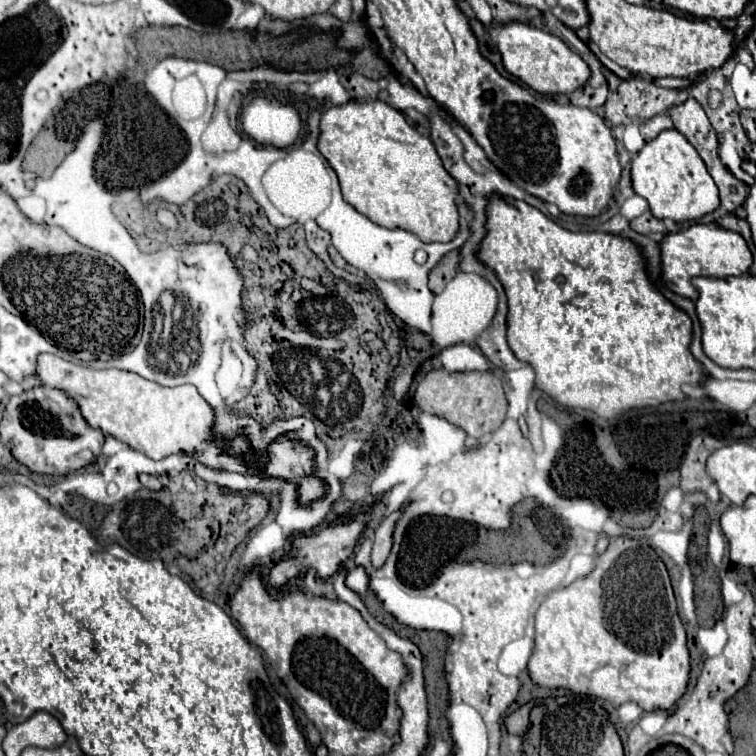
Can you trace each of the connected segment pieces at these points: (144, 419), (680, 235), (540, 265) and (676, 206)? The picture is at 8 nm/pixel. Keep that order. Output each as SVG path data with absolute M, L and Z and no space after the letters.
M55 354L37 356L37 376L45 386L63 390L79 406L85 422L91 428L115 436L117 440L147 454L153 460L185 452L197 456L199 462L211 468L247 472L245 464L239 462L237 456L249 452L249 442L245 440L245 436L235 438L233 442L229 442L229 446L213 442L209 436L209 428L213 426L213 408L205 404L197 388L191 384L165 388L133 372L123 372L117 368L93 370L67 362Z
M693 224L681 232L669 232L659 242L659 248L661 248L661 278L665 286L671 292L691 300L697 300L697 290L691 284L693 276L729 278L745 274L753 264L753 256L741 234L705 224Z
M491 194L487 198L485 216L487 216L487 222L485 222L487 234L481 240L475 256L481 264L485 264L487 268L493 268L493 272L497 274L499 282L505 288L507 304L509 304L507 342L519 360L533 366L533 370L537 374L537 378L535 378L537 388L545 390L555 402L559 402L563 406L591 410L601 418L613 418L613 416L621 416L621 412L627 412L629 408L643 408L645 404L659 404L661 400L681 400L681 396L685 396L681 392L681 384L701 384L705 372L703 372L701 364L697 364L697 360L693 360L693 356L689 356L689 336L691 336L691 328L693 328L691 318L683 310L673 306L669 300L665 300L661 296L661 292L647 280L645 262L641 258L639 248L631 240L613 236L613 234L605 234L605 232L565 230L565 228L557 226L553 220L549 220L543 212L529 206L527 202L515 200L511 196L499 196L499 194Z
M663 130L655 140L647 142L645 148L631 162L631 186L635 194L647 200L655 218L669 218L675 222L699 220L713 212L719 204L717 186L709 176L705 162L697 150L677 130Z

